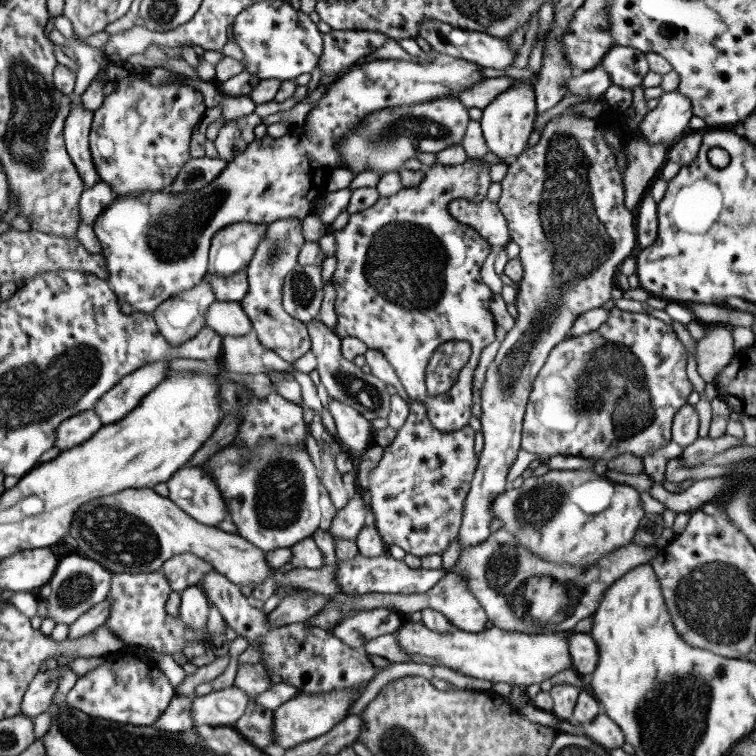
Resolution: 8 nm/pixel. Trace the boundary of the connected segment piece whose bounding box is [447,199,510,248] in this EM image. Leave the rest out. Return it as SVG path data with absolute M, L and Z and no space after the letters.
M453 199L447 208L455 221L471 226L491 247L503 248L510 241L507 223L493 201Z

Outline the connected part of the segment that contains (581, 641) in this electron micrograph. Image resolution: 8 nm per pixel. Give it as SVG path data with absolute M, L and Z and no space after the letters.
M573 633L569 635L567 650L572 666L577 673L588 676L595 669L597 663L597 646L588 633Z

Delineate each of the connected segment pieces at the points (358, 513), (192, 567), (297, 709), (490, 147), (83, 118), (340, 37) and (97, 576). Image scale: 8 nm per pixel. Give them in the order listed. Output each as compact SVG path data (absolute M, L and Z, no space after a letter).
M355 484L355 494L347 499L345 506L336 511L327 531L333 542L336 538L354 539L365 524L365 514L369 512L364 490Z
M182 554L165 560L160 570L165 575L169 588L179 594L184 588L198 586L201 578L211 572L211 566L197 556Z
M334 691L327 695L297 694L273 711L273 725L271 725L273 746L287 750L295 744L325 735L331 727L341 722L341 719L345 719L350 705L360 694L358 691Z
M516 82L513 87L497 94L481 110L482 113L478 122L485 144L487 144L487 150L507 164L528 147L527 138L533 130L533 121L536 116L535 92L530 85Z
M75 94L70 96L69 111L67 111L67 118L63 121L63 144L73 166L81 177L81 181L83 181L83 188L89 188L100 180L93 168L88 146L88 134L92 128L90 124L93 112L85 109L77 96Z
M331 29L322 35L322 53L316 64L319 75L321 77L336 75L340 70L353 64L358 58L369 55L387 39L387 36L371 31L338 31Z
M71 550L69 555L58 560L53 575L48 580L50 594L46 598L47 616L55 624L70 624L85 611L103 601L109 592L112 573L93 560L82 558Z

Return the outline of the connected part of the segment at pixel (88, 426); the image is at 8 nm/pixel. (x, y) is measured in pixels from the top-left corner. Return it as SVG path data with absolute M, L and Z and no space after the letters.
M85 409L66 418L57 426L53 447L57 447L59 453L73 448L89 440L103 426L100 417L93 409Z

